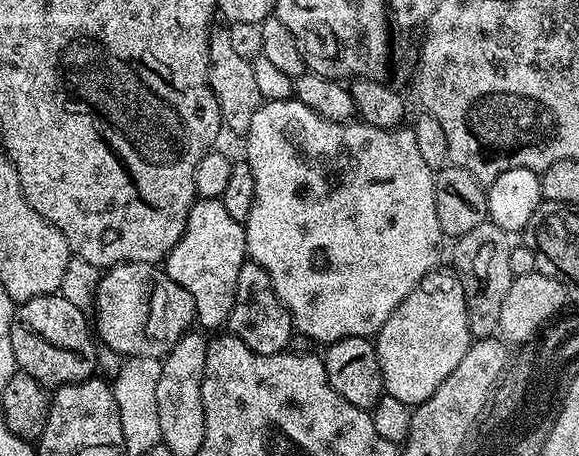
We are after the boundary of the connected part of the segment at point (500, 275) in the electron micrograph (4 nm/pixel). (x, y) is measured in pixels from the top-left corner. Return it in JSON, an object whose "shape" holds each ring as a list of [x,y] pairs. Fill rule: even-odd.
{"shape":[[[485,220],[479,227],[467,231],[467,235],[456,238],[453,245],[453,265],[465,292],[467,323],[474,338],[492,337],[499,327],[499,307],[507,291],[511,291],[513,272],[511,271],[511,251],[514,242],[510,234],[503,231],[495,222]]]}

